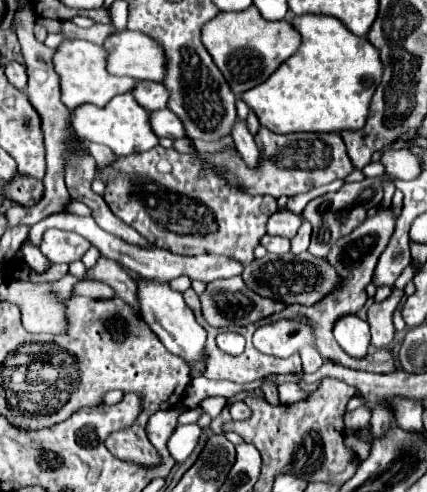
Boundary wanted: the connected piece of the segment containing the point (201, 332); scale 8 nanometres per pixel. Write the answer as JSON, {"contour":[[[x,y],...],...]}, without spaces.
{"contour":[[[140,278],[140,282],[138,282],[138,300],[140,300],[140,312],[142,312],[144,322],[160,338],[160,342],[172,354],[176,354],[176,356],[184,358],[184,362],[188,362],[194,378],[202,376],[204,374],[206,360],[208,360],[208,352],[206,352],[206,330],[194,320],[194,314],[186,306],[182,294],[180,292],[174,292],[168,284],[148,282],[148,280],[142,280]]]}

